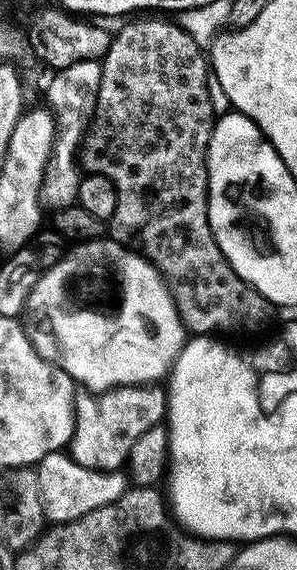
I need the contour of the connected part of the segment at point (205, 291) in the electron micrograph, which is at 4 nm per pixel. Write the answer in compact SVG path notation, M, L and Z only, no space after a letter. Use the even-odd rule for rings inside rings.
M163 19L165 20L141 20L137 24L127 22L119 34L114 37L111 48L101 60L103 73L99 79L97 106L95 107L95 116L91 119L91 124L87 128L87 135L83 137L81 168L84 173L104 176L115 184L115 189L119 194L117 224L120 224L123 228L132 228L133 231L139 232L140 246L138 245L138 247L141 249L142 255L146 256L148 262L150 262L151 267L157 269L162 276L164 284L171 292L175 309L179 312L184 329L188 333L259 332L270 322L273 305L252 284L247 284L246 281L241 279L237 270L233 270L233 266L222 253L221 246L217 244L217 238L214 237L214 232L210 226L209 206L207 205L207 147L211 142L217 117L211 101L213 88L209 83L209 60L204 49L185 30L179 29L170 19Z

